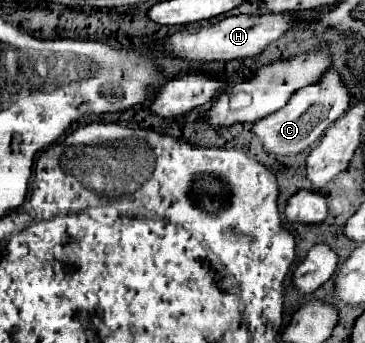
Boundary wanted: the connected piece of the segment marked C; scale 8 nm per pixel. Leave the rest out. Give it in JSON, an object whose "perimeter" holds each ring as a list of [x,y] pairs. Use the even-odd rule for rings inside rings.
{"perimeter":[[[329,70],[321,76],[319,82],[297,90],[281,110],[255,122],[251,132],[257,138],[261,138],[267,154],[297,156],[303,150],[311,148],[323,136],[323,132],[347,110],[347,106],[349,106],[349,90],[345,88],[339,74]]]}

